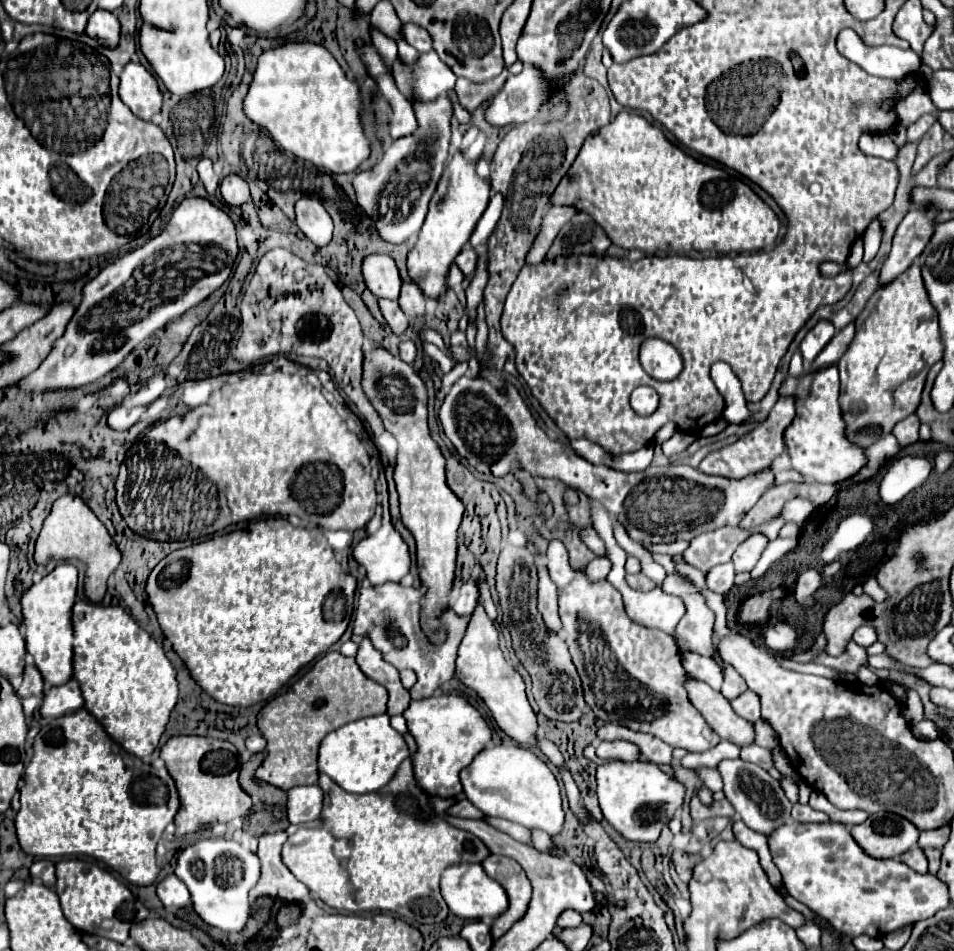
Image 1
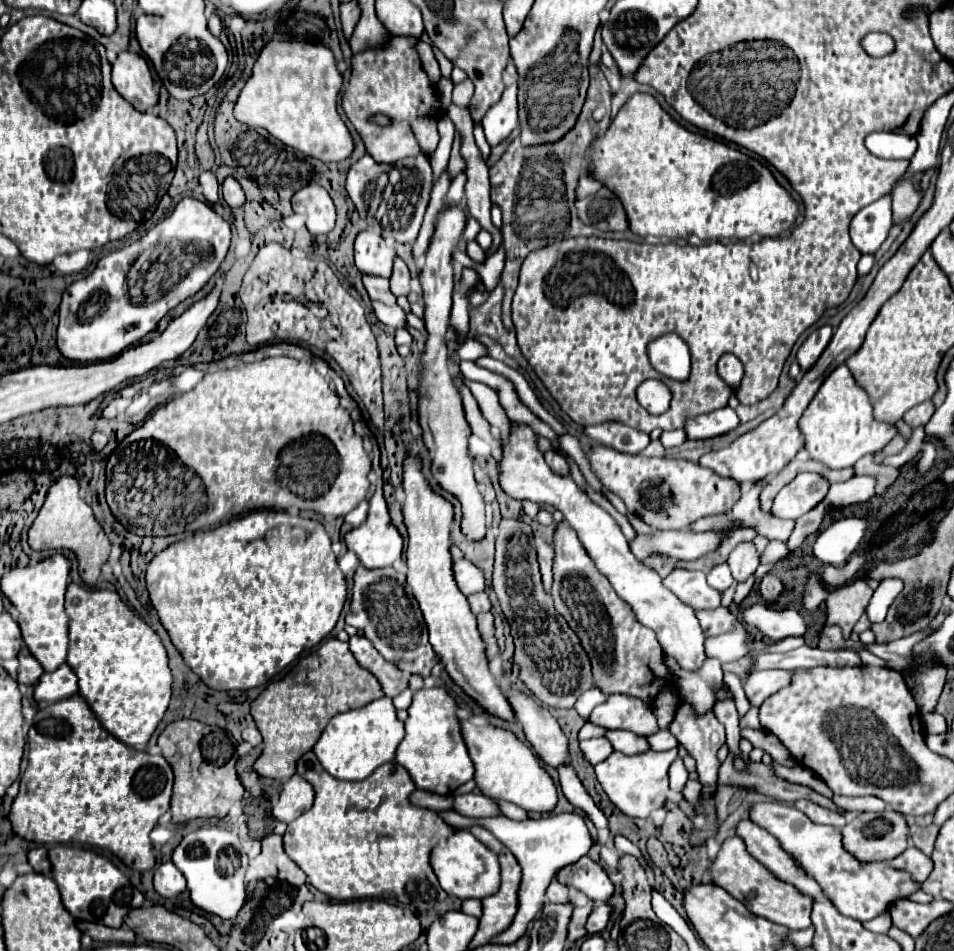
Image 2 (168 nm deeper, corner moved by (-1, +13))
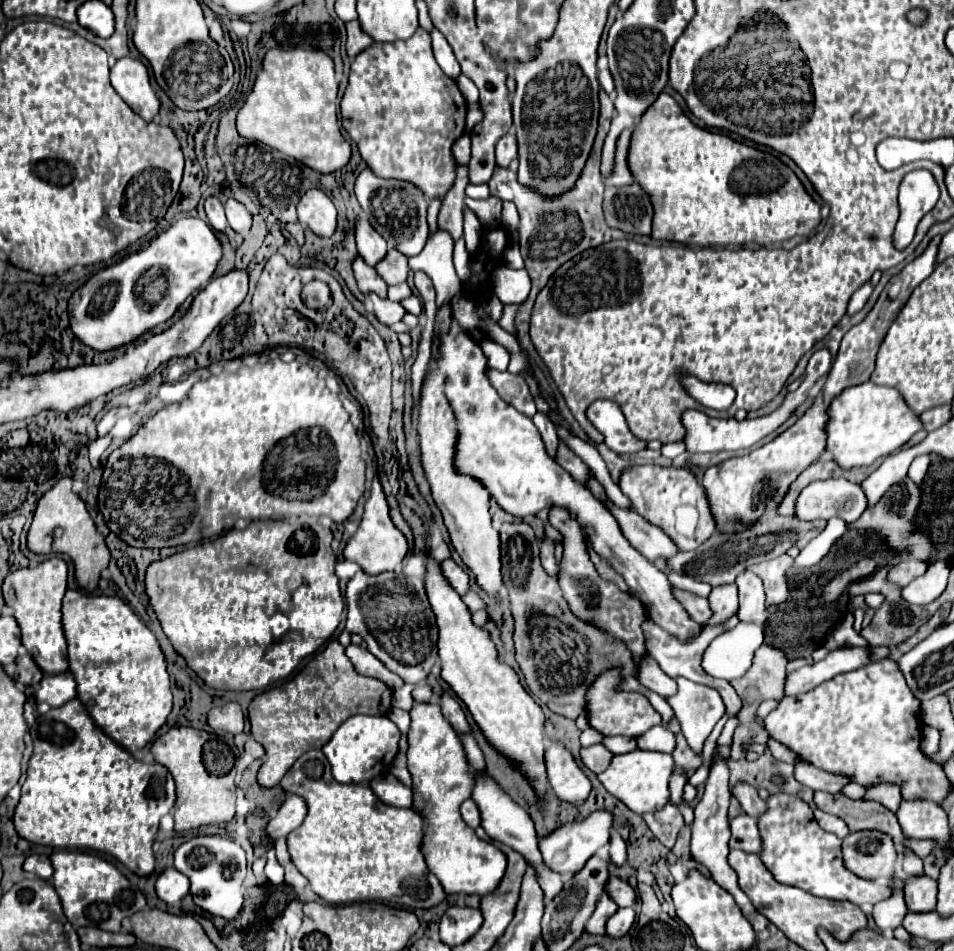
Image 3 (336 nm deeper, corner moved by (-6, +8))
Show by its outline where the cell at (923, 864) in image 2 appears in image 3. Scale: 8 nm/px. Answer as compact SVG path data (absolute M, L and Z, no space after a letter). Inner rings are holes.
M929 875L905 877L903 897L909 911L933 911L937 901L937 881Z

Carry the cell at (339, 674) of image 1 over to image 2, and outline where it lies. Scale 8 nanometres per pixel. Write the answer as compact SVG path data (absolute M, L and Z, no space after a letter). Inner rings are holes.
M328 638L316 652L304 656L282 680L270 682L250 704L250 714L264 738L264 750L254 762L254 770L264 778L290 778L296 760L306 750L312 750L332 716L362 708L382 696L380 682L368 670L360 668L348 644L338 638Z

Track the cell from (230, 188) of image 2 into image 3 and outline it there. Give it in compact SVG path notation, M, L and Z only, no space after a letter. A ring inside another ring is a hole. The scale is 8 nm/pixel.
M229 199L225 203L225 213L229 219L229 225L237 231L237 233L245 233L251 229L251 213L245 209L243 203L239 203L237 199Z

